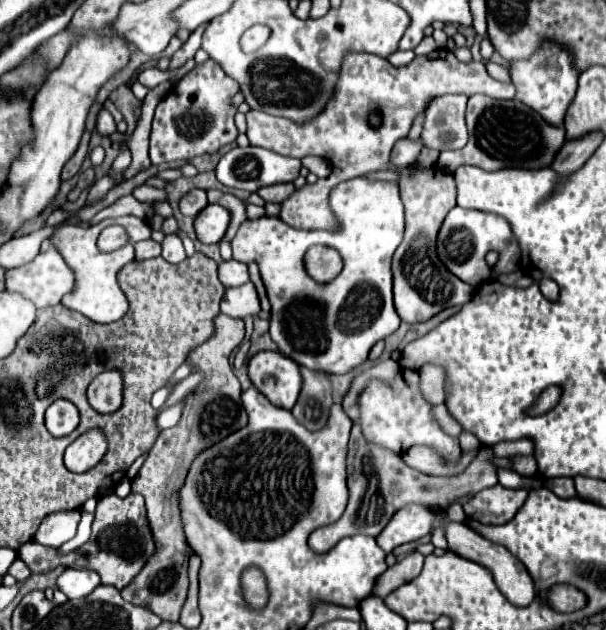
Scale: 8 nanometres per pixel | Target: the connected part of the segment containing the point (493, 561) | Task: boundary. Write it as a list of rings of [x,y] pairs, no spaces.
[[[447,523],[447,543],[449,543],[449,551],[459,555],[459,557],[465,557],[469,561],[475,561],[479,565],[483,565],[485,569],[491,571],[493,579],[495,579],[495,585],[497,589],[513,603],[513,605],[519,605],[519,607],[525,607],[527,603],[531,603],[531,599],[535,597],[535,587],[531,583],[531,577],[527,575],[527,569],[523,567],[523,563],[511,555],[509,557],[509,551],[503,547],[503,545],[495,545],[491,543],[489,539],[481,537],[479,533],[475,533],[473,529],[469,529],[467,525],[463,523]]]

